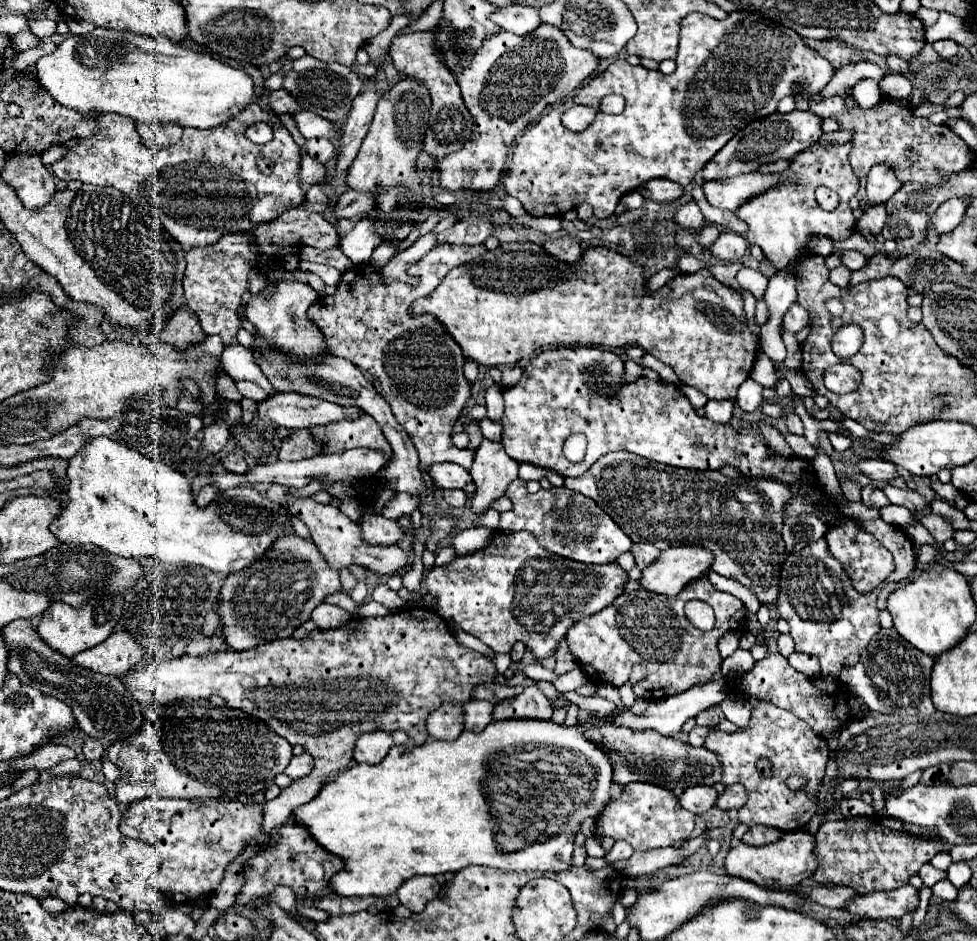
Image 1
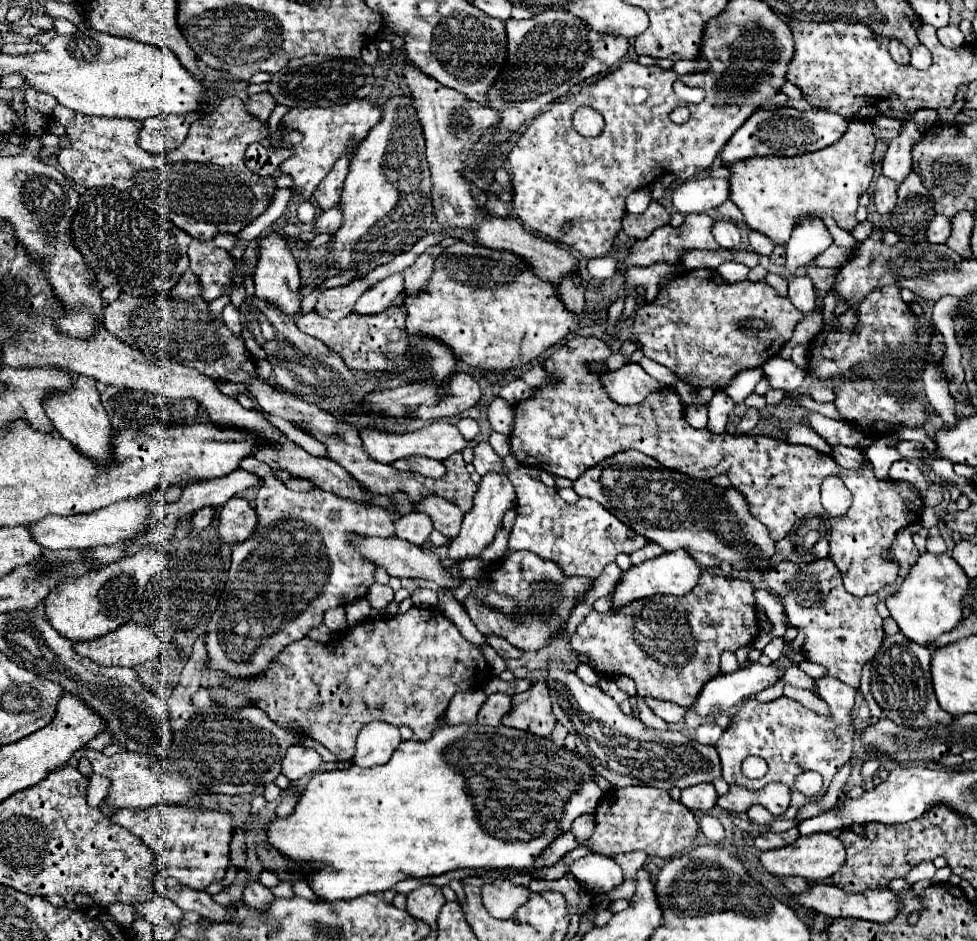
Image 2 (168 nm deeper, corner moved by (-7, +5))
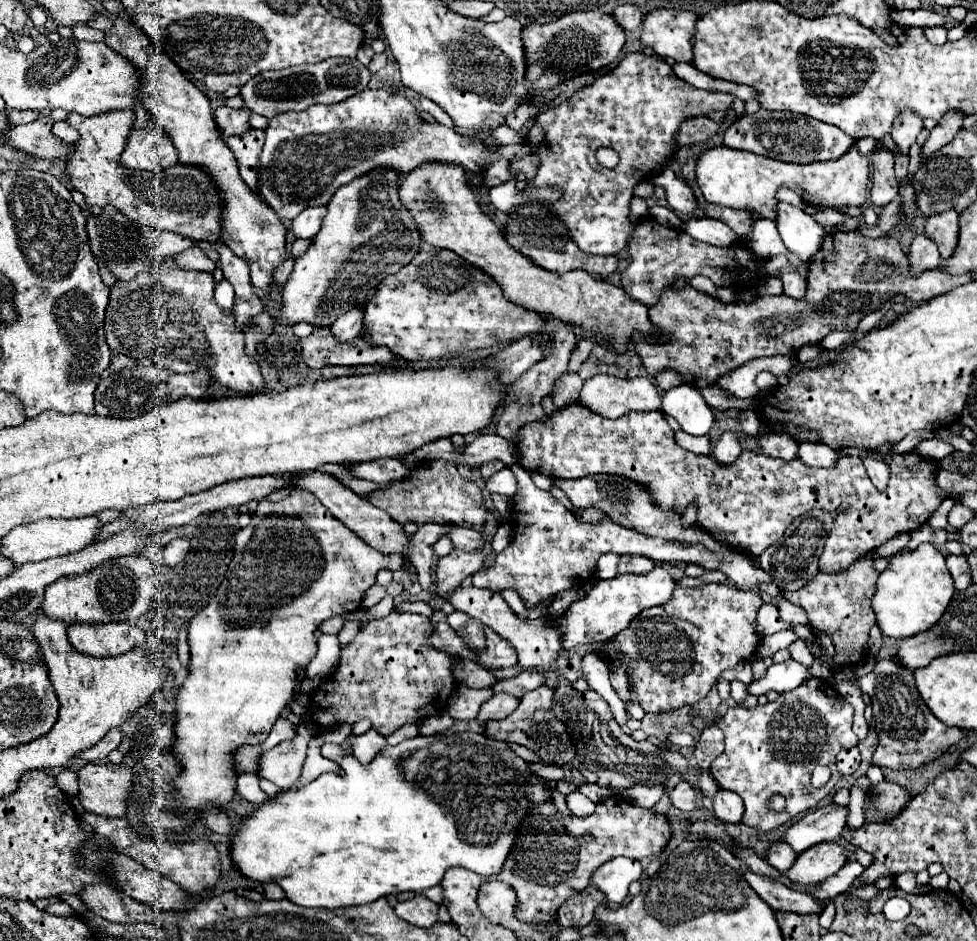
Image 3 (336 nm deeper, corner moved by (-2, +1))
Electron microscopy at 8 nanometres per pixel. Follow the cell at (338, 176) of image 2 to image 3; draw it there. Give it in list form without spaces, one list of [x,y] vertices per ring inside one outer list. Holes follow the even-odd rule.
[[[325,207],[305,209],[297,219],[293,219],[293,225],[291,225],[293,235],[297,239],[313,239],[321,229],[323,217],[325,217]]]

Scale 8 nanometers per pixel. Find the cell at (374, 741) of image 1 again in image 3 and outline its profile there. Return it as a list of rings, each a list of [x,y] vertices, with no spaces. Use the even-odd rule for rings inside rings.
[[[375,729],[363,733],[363,735],[357,735],[351,739],[351,749],[353,749],[353,755],[361,761],[361,763],[369,763],[377,751],[381,751],[385,745],[385,737],[379,735]]]

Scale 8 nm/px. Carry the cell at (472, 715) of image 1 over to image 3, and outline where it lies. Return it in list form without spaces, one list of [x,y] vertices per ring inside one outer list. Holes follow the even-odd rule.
[[[493,693],[493,697],[481,707],[477,721],[485,725],[489,719],[505,719],[511,715],[519,705],[519,699],[509,695],[509,693]]]

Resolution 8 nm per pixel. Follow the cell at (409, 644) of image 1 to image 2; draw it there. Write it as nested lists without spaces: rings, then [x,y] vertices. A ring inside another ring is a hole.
[[[412,607],[408,613],[394,617],[370,617],[328,643],[302,637],[286,645],[286,649],[282,649],[258,677],[230,677],[218,673],[224,689],[244,693],[254,705],[264,709],[274,723],[318,741],[338,761],[352,759],[356,735],[370,721],[386,721],[396,727],[408,725],[414,731],[416,741],[426,741],[438,727],[442,727],[444,707],[450,703],[450,697],[470,687],[484,687],[490,677],[492,669],[482,649],[466,641],[440,609],[420,607]]]

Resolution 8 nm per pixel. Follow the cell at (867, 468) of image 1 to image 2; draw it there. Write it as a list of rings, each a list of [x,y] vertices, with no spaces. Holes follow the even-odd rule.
[[[836,445],[832,447],[832,457],[838,465],[846,467],[846,469],[862,469],[866,465],[870,465],[870,461],[866,459],[866,455],[854,447],[844,447],[844,445]]]

